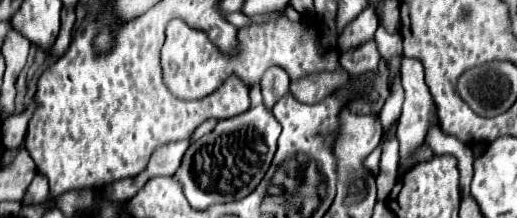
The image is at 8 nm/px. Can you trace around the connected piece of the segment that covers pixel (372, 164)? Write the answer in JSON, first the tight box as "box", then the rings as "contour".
{"box":[364,135,388,177],"contour":[[[382,135],[379,145],[370,153],[367,158],[364,160],[364,166],[372,172],[372,174],[377,177],[379,173],[379,161],[382,153],[382,142],[386,140],[388,136]]]}

